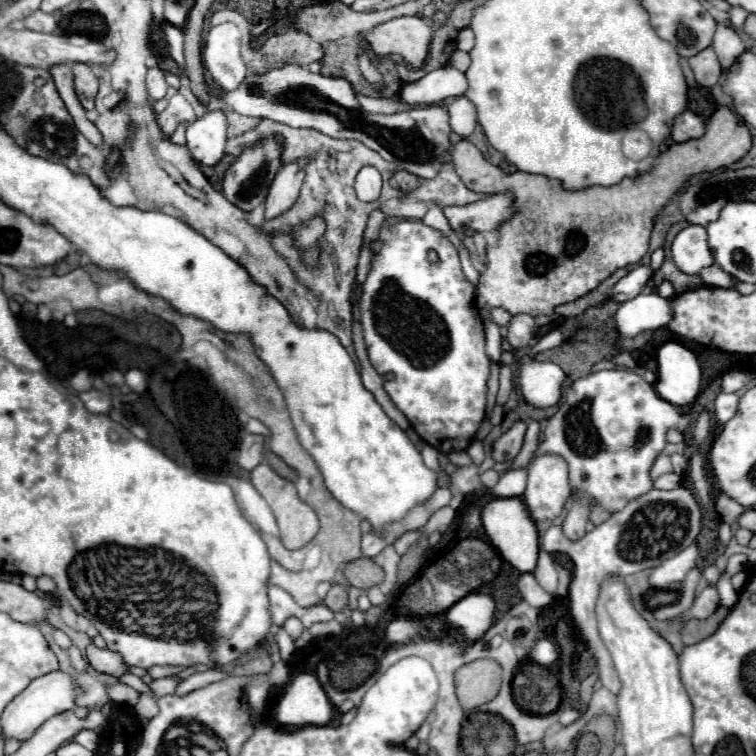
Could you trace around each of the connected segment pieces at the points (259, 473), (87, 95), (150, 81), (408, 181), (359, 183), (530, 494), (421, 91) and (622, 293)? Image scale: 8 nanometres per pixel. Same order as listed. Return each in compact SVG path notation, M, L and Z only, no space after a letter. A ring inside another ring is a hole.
M263 462L263 464L259 464L257 468L251 470L251 484L259 490L259 494L271 506L271 510L273 510L273 514L277 518L277 526L279 526L279 532L281 532L281 542L283 542L285 548L297 550L297 548L305 546L309 540L315 538L315 534L319 532L319 520L317 520L315 512L303 500L299 500L293 482L277 476L273 472L273 468Z
M73 64L71 66L73 74L75 74L75 90L77 96L83 104L85 110L93 110L95 108L95 96L97 96L97 88L99 88L99 80L93 74L89 64Z
M151 68L147 72L147 92L151 96L151 100L161 100L165 98L165 92L167 92L167 82L165 82L165 76L159 68Z
M397 172L393 178L391 178L391 184L395 188L401 188L401 190L411 190L415 184L417 184L417 178L413 174L407 174L407 172Z
M365 166L359 170L357 174L357 180L355 180L355 192L357 192L357 198L363 200L363 202L375 202L381 194L381 174L377 168L373 166Z
M535 456L529 464L523 502L533 520L553 520L571 496L567 462L561 456Z
M443 66L429 72L417 82L405 84L399 92L399 100L407 106L431 106L453 96L463 96L467 90L467 78L463 72Z
M637 266L635 270L631 270L625 278L621 278L609 292L609 298L615 302L625 302L635 298L637 294L641 294L643 286L647 284L647 280L651 278L651 270L649 266Z

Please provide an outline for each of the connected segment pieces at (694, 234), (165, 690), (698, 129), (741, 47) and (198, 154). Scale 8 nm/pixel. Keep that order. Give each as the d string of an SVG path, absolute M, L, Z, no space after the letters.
M689 224L673 242L673 260L685 274L699 274L701 268L713 264L713 256L707 244L707 232L703 226Z
M171 676L171 678L153 680L149 686L151 686L151 690L153 690L157 696L165 696L165 694L175 694L175 688L179 686L179 682L181 682L181 678Z
M691 110L681 112L671 126L671 138L675 142L685 142L689 138L699 138L705 132L705 122Z
M717 22L717 30L715 30L715 36L713 36L711 48L715 50L721 66L729 68L737 60L737 56L741 52L745 52L747 46L731 26L727 26L723 22Z
M211 110L187 126L187 148L193 160L215 166L225 154L227 118L221 110Z

